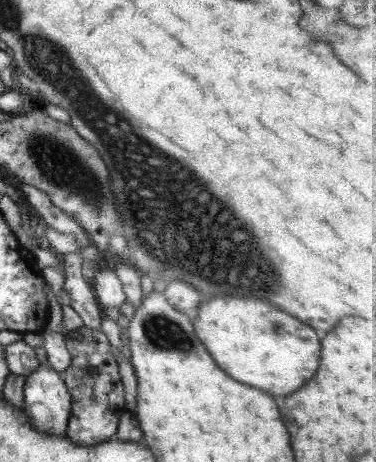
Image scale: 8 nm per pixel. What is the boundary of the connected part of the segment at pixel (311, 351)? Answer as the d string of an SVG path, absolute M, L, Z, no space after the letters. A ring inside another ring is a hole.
M231 295L215 297L197 307L192 324L205 349L227 375L269 395L291 395L319 367L321 343L317 333L269 303Z

